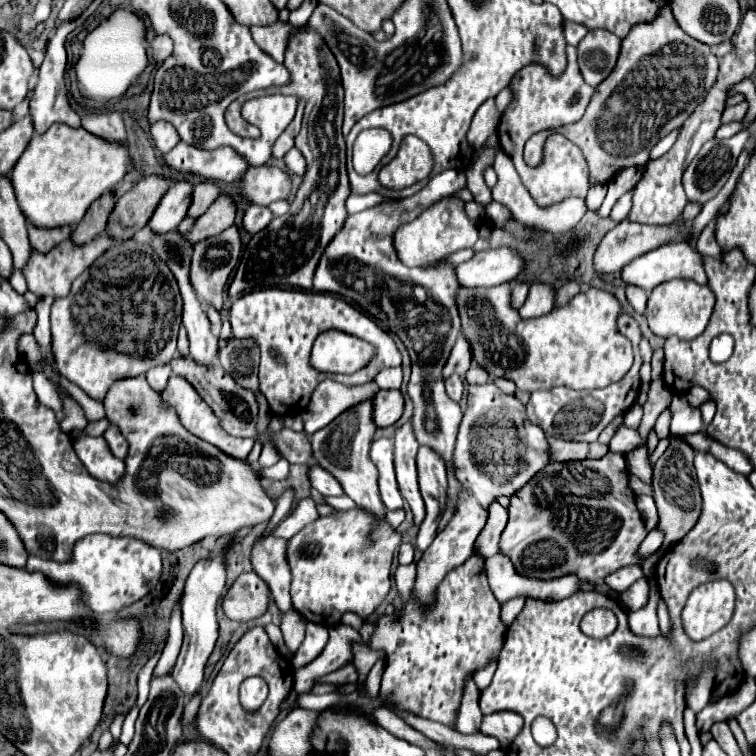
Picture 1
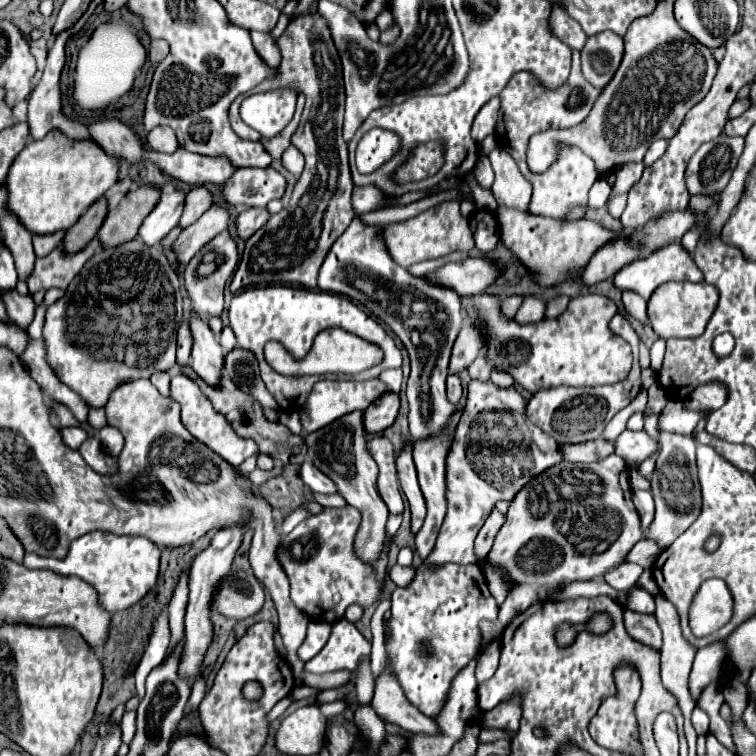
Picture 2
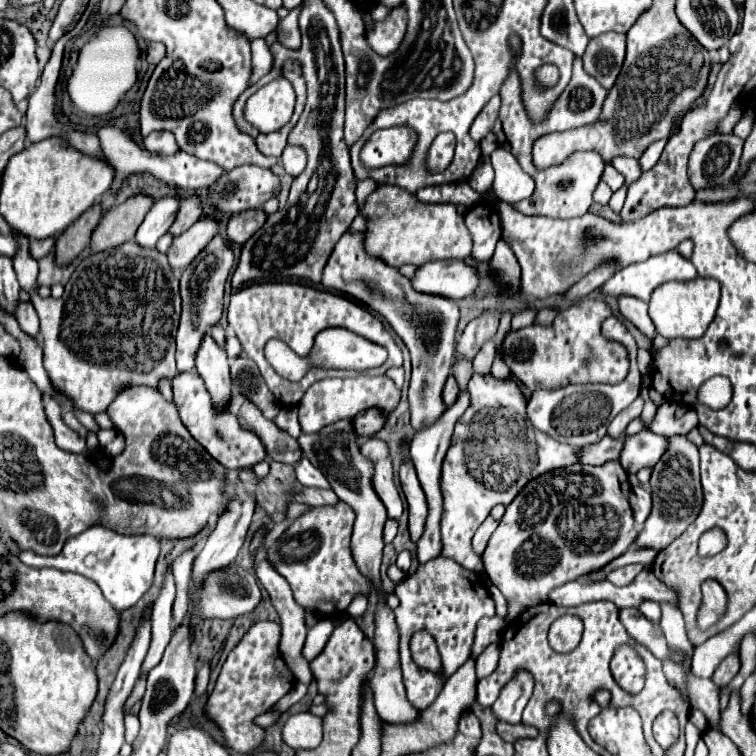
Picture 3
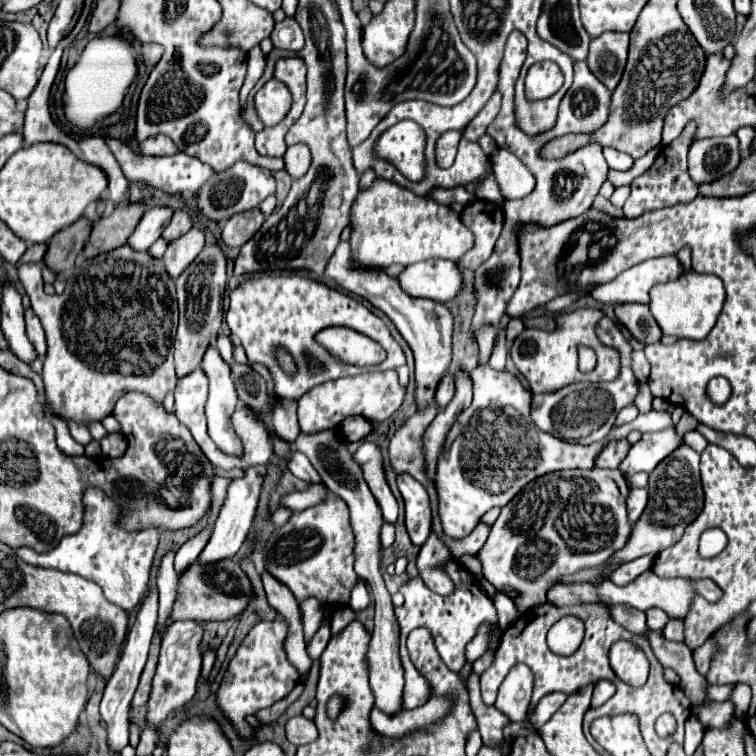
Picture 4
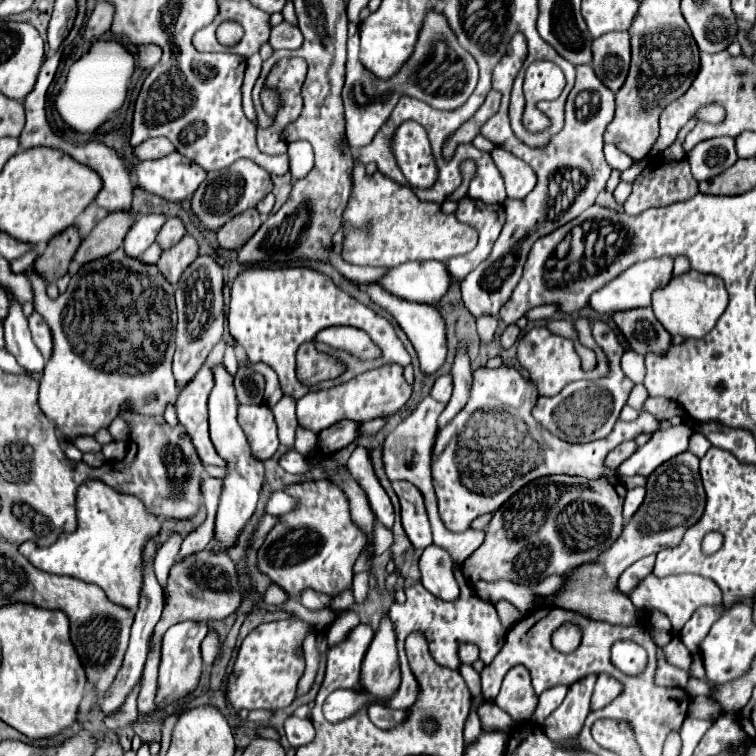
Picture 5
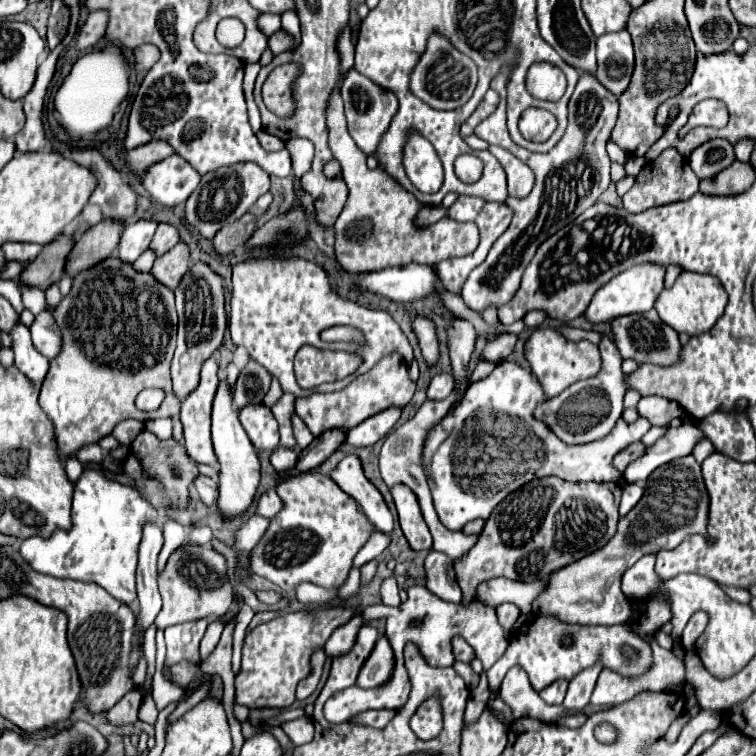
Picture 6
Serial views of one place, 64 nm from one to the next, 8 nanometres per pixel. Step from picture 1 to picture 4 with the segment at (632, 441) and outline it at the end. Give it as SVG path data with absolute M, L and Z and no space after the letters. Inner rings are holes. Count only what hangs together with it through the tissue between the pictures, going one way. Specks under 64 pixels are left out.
M662 430L654 434L642 434L642 438L630 446L626 458L620 464L624 476L632 476L636 472L652 472L660 460L664 460L674 448L682 442L674 430Z

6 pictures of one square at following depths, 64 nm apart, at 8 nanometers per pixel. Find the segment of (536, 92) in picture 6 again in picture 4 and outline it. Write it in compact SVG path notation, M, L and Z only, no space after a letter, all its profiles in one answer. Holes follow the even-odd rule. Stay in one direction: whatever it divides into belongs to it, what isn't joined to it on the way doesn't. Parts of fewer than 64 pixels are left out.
M538 62L528 70L526 96L530 100L548 98L562 86L562 82L562 72L554 62Z

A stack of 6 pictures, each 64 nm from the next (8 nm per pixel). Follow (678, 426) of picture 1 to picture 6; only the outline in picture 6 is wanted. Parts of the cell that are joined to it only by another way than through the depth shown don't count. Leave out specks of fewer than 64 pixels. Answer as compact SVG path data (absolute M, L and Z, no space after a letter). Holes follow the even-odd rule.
M502 360L492 370L490 376L472 382L458 408L452 414L444 416L440 424L436 424L436 428L432 428L432 432L428 434L428 442L424 446L424 468L432 490L434 508L440 516L440 522L448 530L462 530L466 522L476 518L486 520L492 514L492 510L504 500L504 496L512 494L524 482L530 482L534 478L558 476L570 482L580 482L580 480L618 482L622 474L612 466L612 456L622 448L626 448L628 444L638 442L650 430L650 422L644 416L640 416L632 424L620 418L616 422L616 428L604 440L596 440L584 446L568 446L558 436L554 436L554 432L550 432L546 424L534 418L532 412L544 398L546 396L542 392L542 386L538 384L532 372L520 368L514 362Z

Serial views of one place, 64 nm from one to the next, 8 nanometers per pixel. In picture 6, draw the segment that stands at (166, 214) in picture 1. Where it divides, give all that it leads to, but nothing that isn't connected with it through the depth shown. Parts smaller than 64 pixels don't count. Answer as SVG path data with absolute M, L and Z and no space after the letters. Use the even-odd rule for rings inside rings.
M136 220L126 226L118 246L118 256L124 262L134 262L152 242L152 236L158 228L156 220Z

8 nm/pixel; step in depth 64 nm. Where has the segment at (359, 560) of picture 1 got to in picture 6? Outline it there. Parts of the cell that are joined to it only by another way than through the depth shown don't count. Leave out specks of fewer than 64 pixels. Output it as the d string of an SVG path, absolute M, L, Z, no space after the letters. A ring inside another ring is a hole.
M302 474L296 478L290 478L276 486L276 492L284 500L284 508L280 514L276 514L258 542L258 546L250 554L250 566L252 572L272 580L276 586L280 586L290 598L294 596L294 590L300 582L312 582L322 588L340 588L348 572L352 568L354 556L360 552L360 548L366 544L368 536L372 534L372 524L366 520L366 516L358 510L358 504L350 500L350 496L328 476L322 474Z

